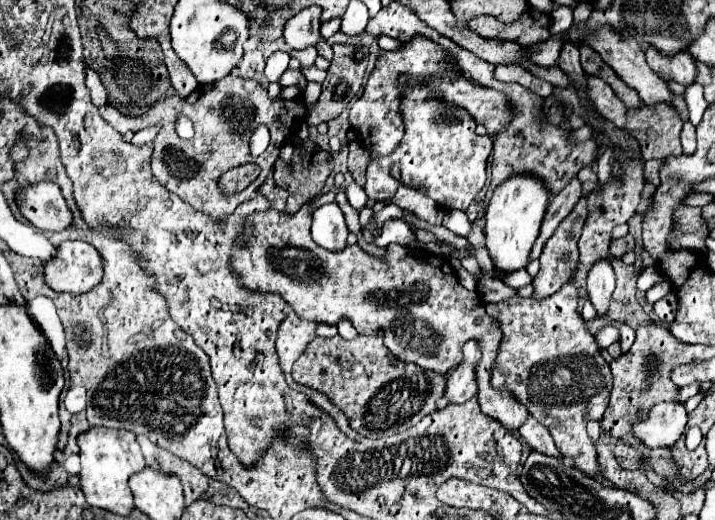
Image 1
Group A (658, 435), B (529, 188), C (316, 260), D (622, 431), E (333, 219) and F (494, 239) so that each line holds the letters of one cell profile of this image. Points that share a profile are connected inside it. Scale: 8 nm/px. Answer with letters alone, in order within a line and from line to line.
A
B F
C
D
E

